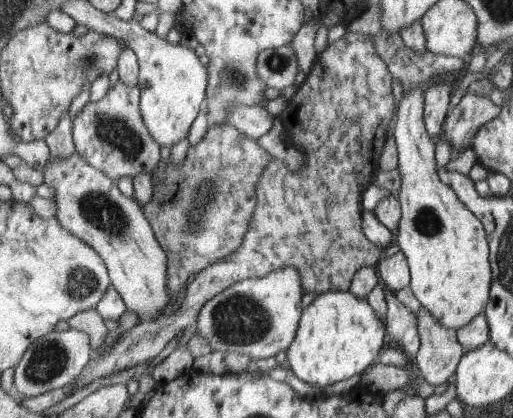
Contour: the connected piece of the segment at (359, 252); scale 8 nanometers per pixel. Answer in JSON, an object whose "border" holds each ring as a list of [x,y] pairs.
{"border":[[[346,32],[343,38],[340,38],[335,42],[328,42],[328,44],[326,44],[326,48],[316,56],[316,60],[314,60],[314,64],[312,64],[310,72],[306,75],[303,84],[298,88],[294,97],[292,97],[291,100],[287,100],[286,108],[282,111],[277,120],[279,127],[285,129],[288,133],[287,145],[294,146],[294,148],[298,149],[298,151],[302,153],[302,157],[304,157],[304,168],[302,168],[300,172],[290,172],[290,170],[288,170],[288,166],[286,166],[282,160],[278,160],[277,157],[270,160],[270,163],[265,165],[265,172],[261,175],[261,180],[258,180],[256,210],[254,211],[253,220],[249,224],[249,231],[246,232],[246,238],[244,239],[241,247],[226,259],[222,259],[218,263],[210,266],[208,269],[198,273],[196,279],[187,284],[185,292],[186,296],[181,302],[182,306],[175,313],[167,313],[163,317],[159,317],[154,321],[138,323],[138,325],[132,327],[132,329],[124,331],[124,333],[122,333],[122,335],[120,335],[120,337],[118,337],[118,339],[108,347],[108,351],[104,349],[104,353],[102,353],[102,355],[92,357],[89,364],[81,371],[81,375],[79,375],[73,382],[74,391],[80,390],[81,388],[84,388],[84,386],[88,386],[88,384],[92,383],[94,380],[104,378],[124,370],[127,371],[130,368],[136,367],[141,363],[146,363],[158,356],[158,354],[164,350],[164,346],[168,344],[168,342],[170,342],[170,340],[172,340],[179,332],[182,332],[182,329],[196,324],[197,316],[201,312],[201,309],[205,307],[210,300],[214,299],[214,296],[220,295],[222,292],[226,291],[226,288],[229,288],[232,284],[237,283],[240,280],[258,279],[262,276],[267,276],[269,273],[283,270],[286,266],[294,266],[294,268],[302,268],[302,272],[299,272],[299,274],[301,274],[302,286],[304,287],[303,295],[309,293],[319,295],[328,291],[349,291],[350,283],[353,282],[353,277],[356,275],[357,271],[360,268],[376,266],[383,257],[382,250],[379,250],[372,241],[368,238],[364,238],[364,234],[362,234],[362,230],[364,228],[360,228],[360,222],[364,222],[364,220],[362,220],[362,216],[360,216],[360,194],[362,194],[362,188],[367,186],[368,182],[370,182],[370,178],[376,175],[378,170],[381,170],[380,159],[382,151],[385,148],[385,143],[388,142],[386,140],[386,134],[388,130],[388,122],[392,121],[390,120],[390,118],[392,118],[392,110],[394,110],[395,116],[396,110],[394,108],[394,96],[392,96],[392,74],[388,72],[386,62],[378,56],[376,46],[374,46],[374,42],[372,42],[372,37],[360,32]]]}

